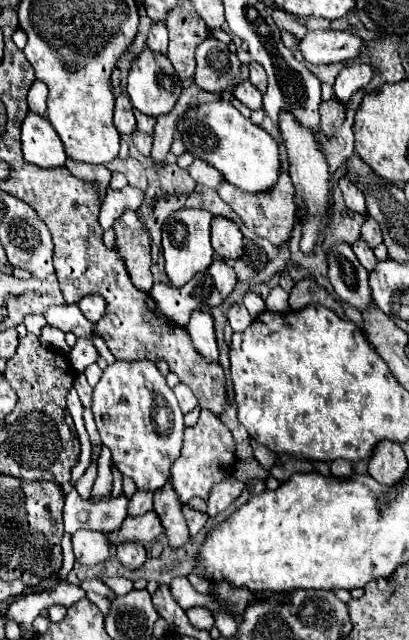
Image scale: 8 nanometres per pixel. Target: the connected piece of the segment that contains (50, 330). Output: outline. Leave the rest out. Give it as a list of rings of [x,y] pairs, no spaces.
[[[42,327],[42,333],[38,335],[38,339],[40,339],[40,345],[42,347],[56,347],[56,349],[60,349],[62,353],[68,353],[70,351],[70,347],[66,345],[66,341],[64,341],[64,333],[60,331],[60,329],[56,329],[56,327]]]

